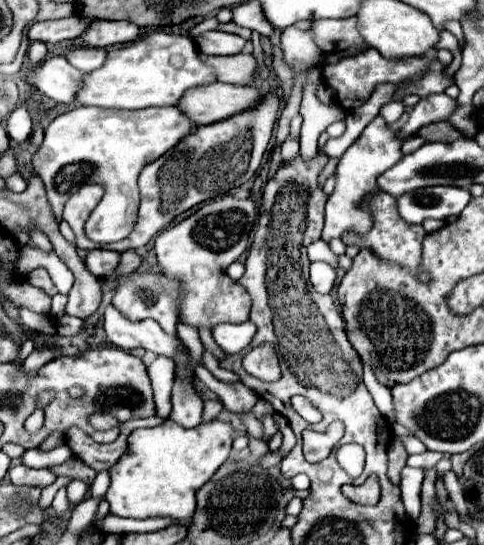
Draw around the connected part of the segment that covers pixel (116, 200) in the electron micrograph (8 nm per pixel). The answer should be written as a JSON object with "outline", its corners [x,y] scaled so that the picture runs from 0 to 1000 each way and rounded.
{"outline":[[[159,196],[122,211],[93,237],[93,255],[68,284],[68,310],[93,336],[114,406],[126,409],[130,376],[167,339],[205,336],[217,347],[217,361],[180,402],[180,435],[200,446],[233,446],[262,435],[279,417],[279,391],[287,383],[283,325],[291,310],[403,237],[407,226],[370,196],[304,196],[287,204]]]}

